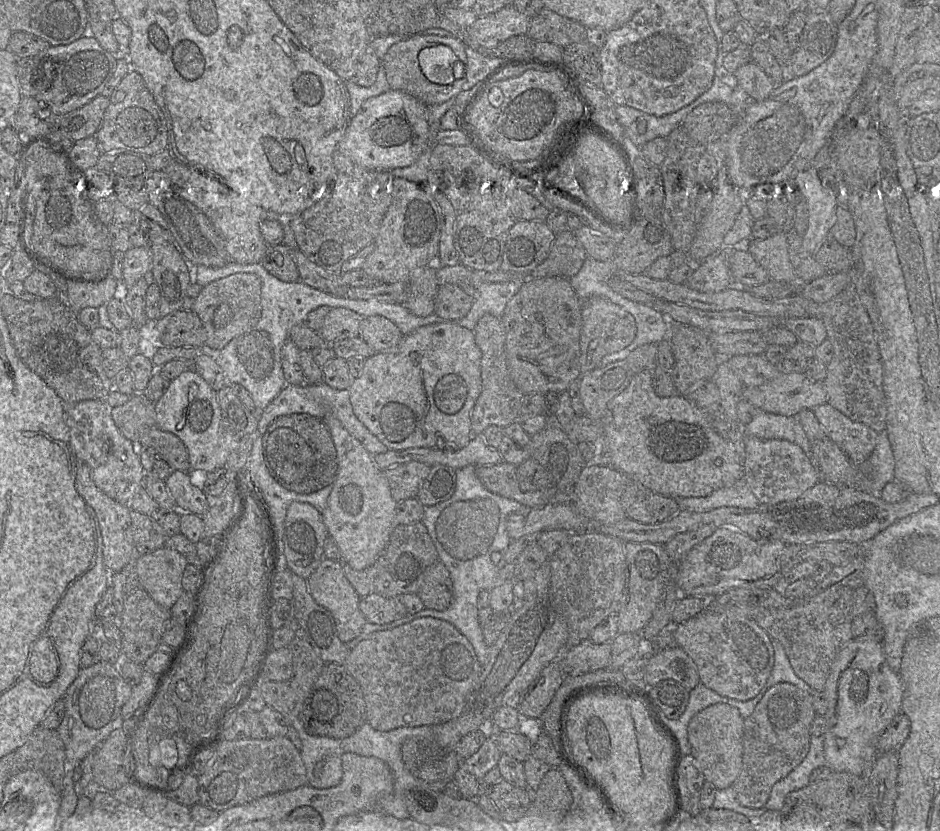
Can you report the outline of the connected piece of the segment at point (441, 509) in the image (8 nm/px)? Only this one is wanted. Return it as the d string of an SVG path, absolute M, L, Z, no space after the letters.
M473 465L455 469L456 487L453 495L444 502L425 507L421 520L436 547L438 559L450 573L453 584L453 601L450 607L444 611L424 608L420 612L405 615L389 624L366 622L357 637L344 643L349 652L373 632L396 628L417 618L433 617L455 626L473 646L481 666L486 665L489 645L484 640L483 627L479 623L478 595L482 590L491 590L508 579L514 579L514 567L497 566L492 561L492 555L504 551L511 542L507 531L507 518L512 513L526 513L532 508L526 508L514 499L486 489L478 478L476 469Z

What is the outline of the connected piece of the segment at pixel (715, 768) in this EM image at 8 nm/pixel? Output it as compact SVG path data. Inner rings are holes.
M715 703L699 711L688 725L688 740L691 754L698 762L698 768L704 774L705 780L714 784L717 789L725 789L736 781L743 765L743 734L744 718L739 710L726 703Z

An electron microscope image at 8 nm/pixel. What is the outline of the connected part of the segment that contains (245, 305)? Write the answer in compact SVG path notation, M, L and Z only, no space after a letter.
M251 273L233 274L203 287L192 311L197 314L206 331L205 345L220 350L232 339L255 330L262 313L261 289L261 279Z

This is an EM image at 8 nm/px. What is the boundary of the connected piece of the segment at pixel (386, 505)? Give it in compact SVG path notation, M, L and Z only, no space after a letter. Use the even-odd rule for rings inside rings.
M326 414L322 421L330 432L338 456L336 479L332 484L332 492L327 499L326 507L321 513L322 518L329 537L332 537L338 545L341 561L354 570L363 570L375 563L387 546L393 530L398 525L396 519L397 502L391 495L384 470L377 467L373 455L366 450L362 443L353 437L332 414Z

